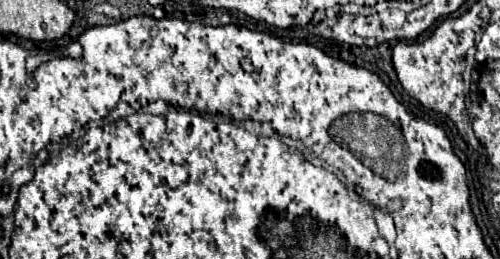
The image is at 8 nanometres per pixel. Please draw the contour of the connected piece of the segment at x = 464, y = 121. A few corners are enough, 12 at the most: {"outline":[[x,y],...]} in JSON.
{"outline":[[446,18],[424,42],[398,42],[392,62],[422,106],[470,128],[466,52],[476,32]]}

